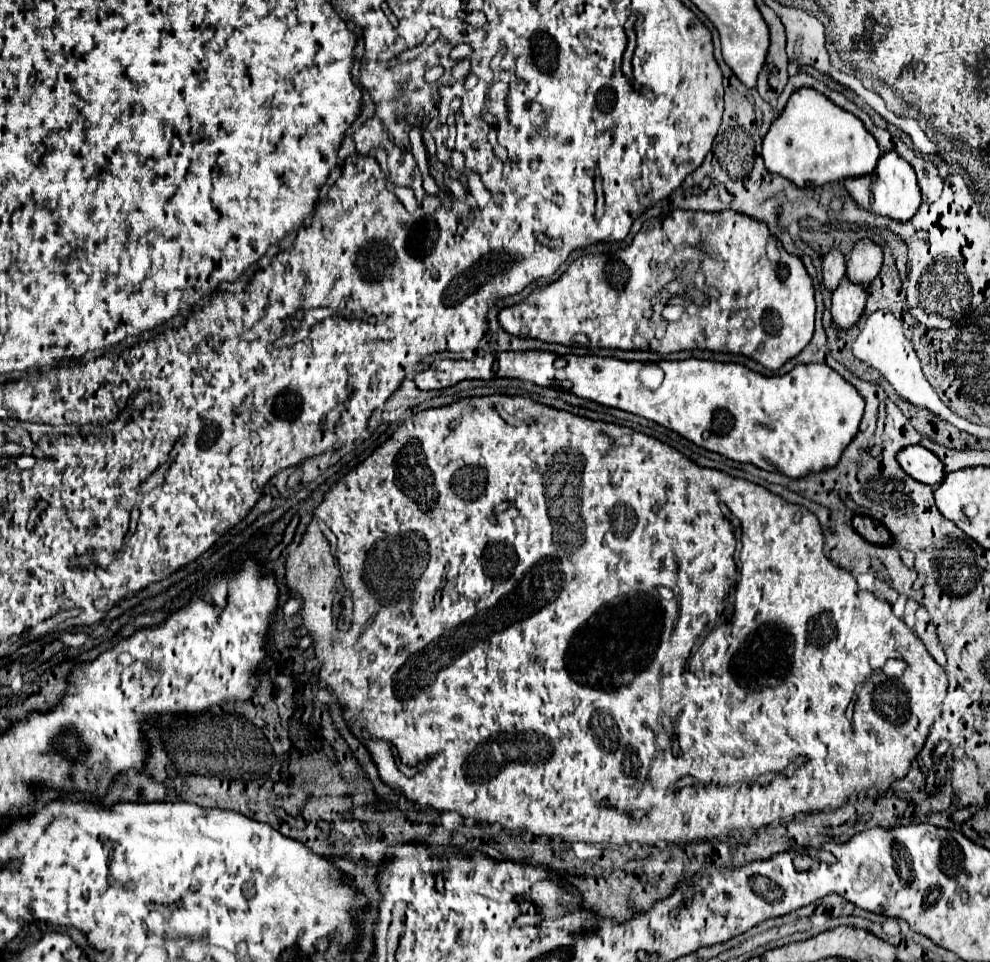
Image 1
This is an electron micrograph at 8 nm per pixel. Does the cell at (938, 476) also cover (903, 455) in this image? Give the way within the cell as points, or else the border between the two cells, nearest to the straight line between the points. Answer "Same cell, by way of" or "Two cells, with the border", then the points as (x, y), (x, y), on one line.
Same cell, by way of (929, 473), (917, 462)

